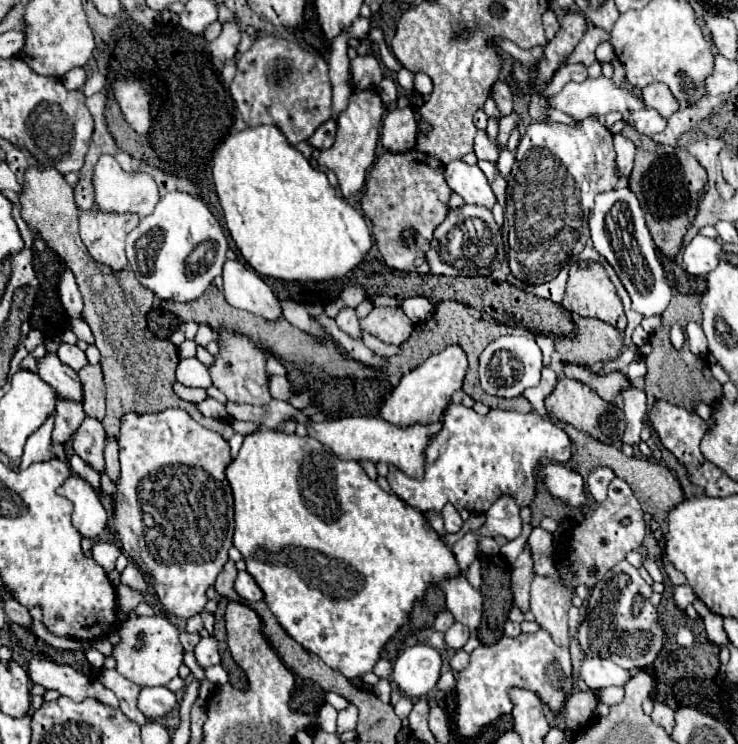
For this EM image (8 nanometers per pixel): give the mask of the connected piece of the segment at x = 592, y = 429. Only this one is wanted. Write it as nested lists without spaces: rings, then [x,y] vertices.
[[[563,376],[563,378],[559,378],[551,396],[545,400],[545,406],[551,416],[559,418],[565,424],[571,424],[573,428],[589,434],[591,438],[595,438],[603,444],[617,446],[617,448],[621,446],[621,438],[623,438],[623,430],[625,430],[625,416],[623,416],[621,408],[617,408],[617,406],[613,408],[611,404],[607,404],[589,386]]]

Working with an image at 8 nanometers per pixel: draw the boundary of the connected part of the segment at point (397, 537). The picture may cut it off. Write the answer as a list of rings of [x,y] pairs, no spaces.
[[[261,428],[259,432],[245,436],[245,442],[239,450],[239,456],[227,468],[227,480],[231,484],[233,498],[235,498],[235,536],[233,536],[233,544],[243,554],[243,560],[247,564],[247,572],[253,576],[253,580],[261,588],[265,604],[271,608],[271,612],[279,620],[281,628],[295,642],[299,642],[307,652],[319,656],[323,660],[323,664],[327,664],[331,670],[343,674],[347,680],[357,680],[365,672],[373,670],[373,666],[379,660],[381,648],[407,622],[407,618],[413,610],[413,604],[423,600],[429,586],[437,586],[437,584],[445,582],[447,578],[463,574],[455,556],[453,556],[453,552],[451,552],[451,548],[427,524],[425,516],[419,510],[411,508],[409,504],[405,504],[397,496],[391,496],[385,490],[381,490],[381,486],[377,482],[367,478],[367,474],[365,474],[365,470],[361,468],[359,462],[339,460],[331,452],[331,448],[319,444],[319,440],[315,440],[311,436],[305,436],[305,438],[301,438],[297,434],[287,436],[285,432],[277,432],[277,430],[269,430],[269,428]]]

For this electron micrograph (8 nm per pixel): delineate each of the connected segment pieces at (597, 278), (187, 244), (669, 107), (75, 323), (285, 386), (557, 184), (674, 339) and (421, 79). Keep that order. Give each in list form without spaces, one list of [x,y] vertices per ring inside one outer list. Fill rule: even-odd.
[[[579,260],[579,262],[571,264],[563,308],[567,308],[569,312],[573,312],[577,316],[603,320],[603,322],[607,322],[607,324],[611,324],[611,326],[615,326],[619,330],[625,330],[625,326],[627,326],[627,318],[625,318],[619,294],[615,292],[615,286],[613,286],[611,278],[607,276],[605,268],[601,264],[597,264],[597,262]]]
[[[183,192],[163,196],[153,214],[141,218],[139,226],[127,234],[129,268],[135,272],[139,284],[159,300],[197,300],[221,274],[225,252],[227,238],[215,216],[201,198]]]
[[[651,84],[641,90],[643,104],[647,108],[655,108],[663,118],[669,118],[679,110],[679,102],[671,96],[669,88],[665,84]]]
[[[71,320],[71,330],[77,334],[79,340],[83,340],[87,344],[93,344],[93,334],[91,334],[89,326],[85,324],[85,320]]]
[[[269,376],[267,380],[269,384],[269,392],[271,392],[271,398],[277,398],[277,400],[289,400],[293,396],[291,392],[291,384],[285,376]]]
[[[589,118],[579,126],[531,122],[517,146],[517,162],[511,172],[511,198],[515,204],[515,224],[509,232],[509,268],[511,274],[523,284],[551,282],[573,254],[585,248],[589,238],[587,218],[591,216],[593,200],[599,192],[613,190],[619,176],[615,172],[615,150],[611,132],[597,120]]]
[[[673,324],[669,328],[669,340],[671,340],[671,344],[675,348],[681,348],[685,344],[685,332],[683,332],[683,328],[679,324]]]
[[[415,74],[415,90],[417,90],[419,94],[423,94],[423,96],[431,94],[431,90],[433,90],[431,78],[429,78],[427,74]]]

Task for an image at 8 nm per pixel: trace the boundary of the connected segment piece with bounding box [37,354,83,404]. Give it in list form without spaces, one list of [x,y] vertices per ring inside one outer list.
[[[49,354],[41,358],[37,374],[41,376],[43,382],[47,382],[55,390],[59,400],[75,400],[79,404],[83,402],[83,388],[77,372],[65,366],[57,358],[57,354]]]

